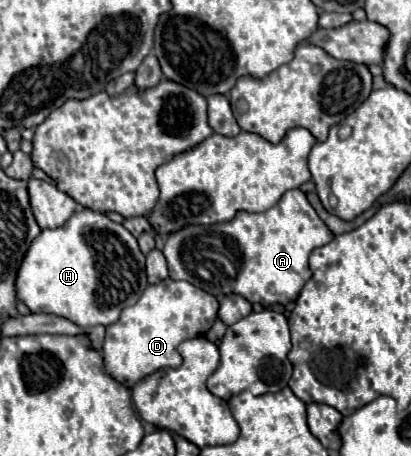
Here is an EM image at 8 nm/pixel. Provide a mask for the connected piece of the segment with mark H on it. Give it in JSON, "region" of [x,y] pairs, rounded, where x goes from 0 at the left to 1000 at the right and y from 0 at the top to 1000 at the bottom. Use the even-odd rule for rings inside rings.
{"region":[[[219,456],[185,461],[146,500],[102,504],[97,518],[78,526],[39,596],[39,649],[73,675],[73,684],[136,689],[175,702],[180,711],[195,711],[195,719],[277,711],[292,697],[292,684],[345,649],[355,627],[360,618],[350,596],[350,557],[341,553],[331,522],[297,491],[273,487],[253,469]]]}

